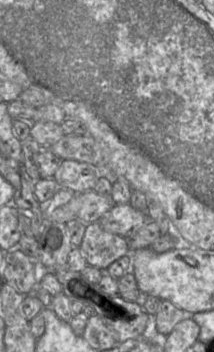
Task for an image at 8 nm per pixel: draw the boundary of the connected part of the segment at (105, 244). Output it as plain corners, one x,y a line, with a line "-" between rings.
98,221
87,224
80,249
89,265
104,272
114,261
131,254
128,239
104,230

